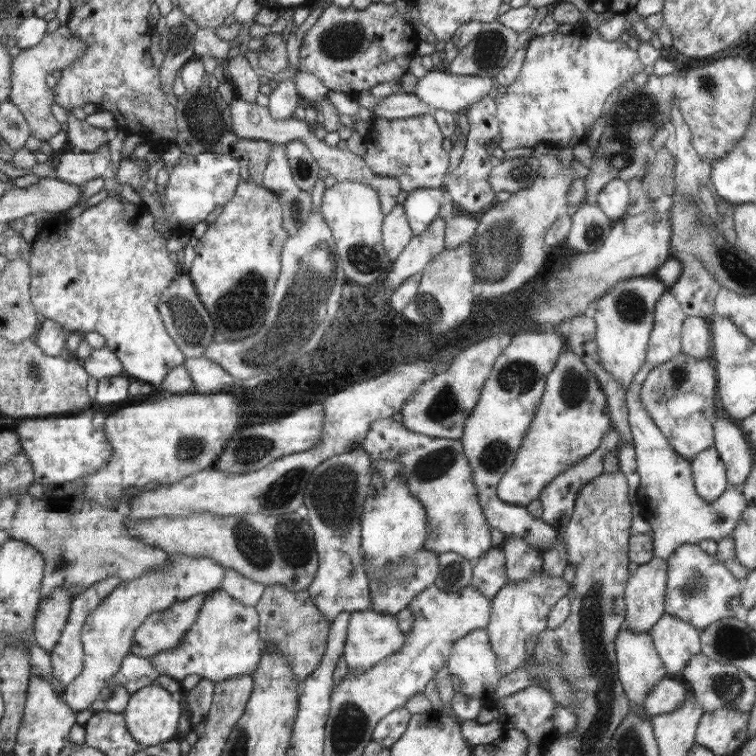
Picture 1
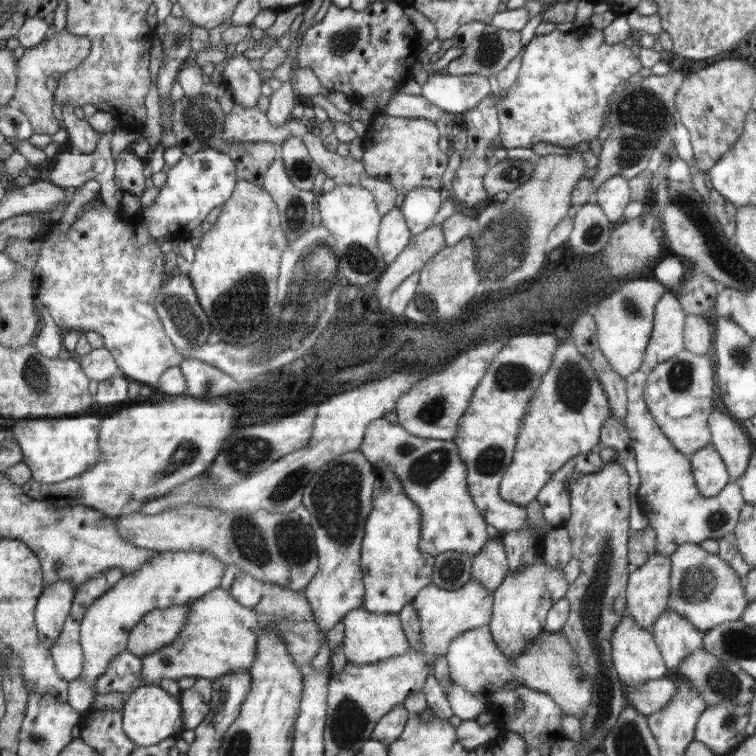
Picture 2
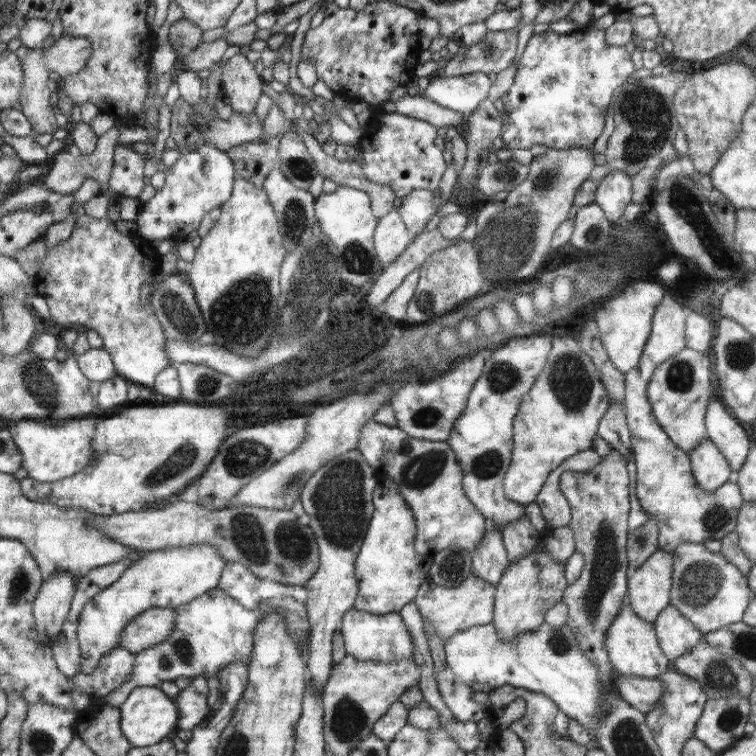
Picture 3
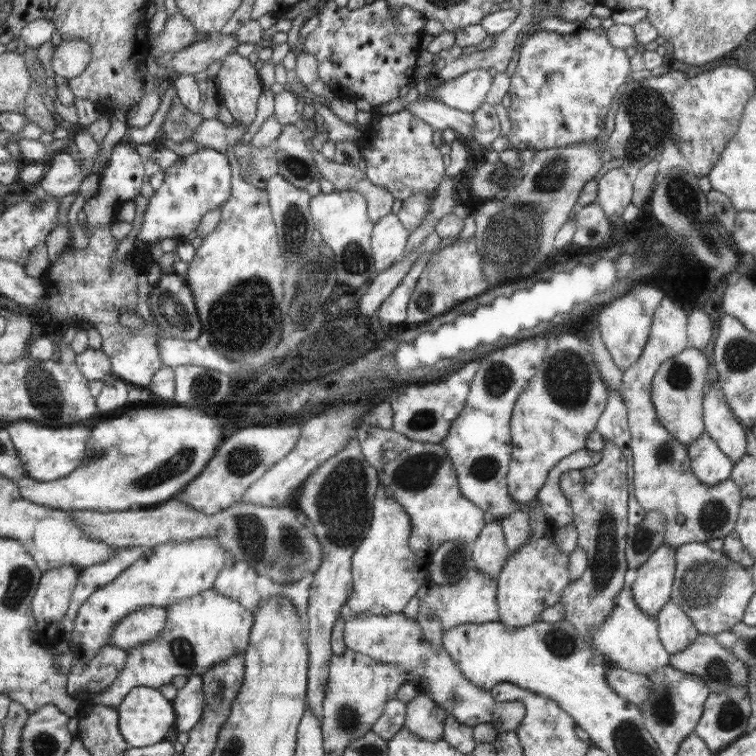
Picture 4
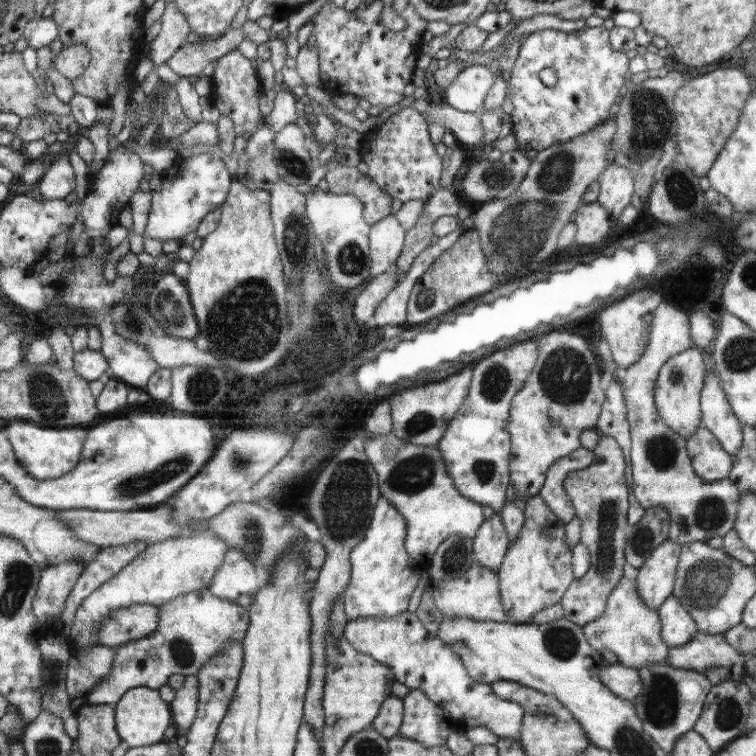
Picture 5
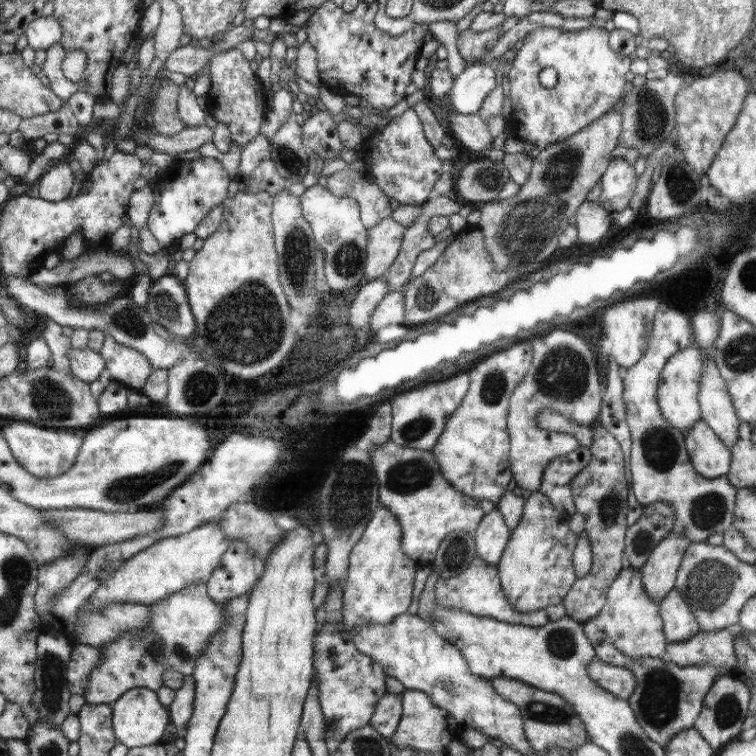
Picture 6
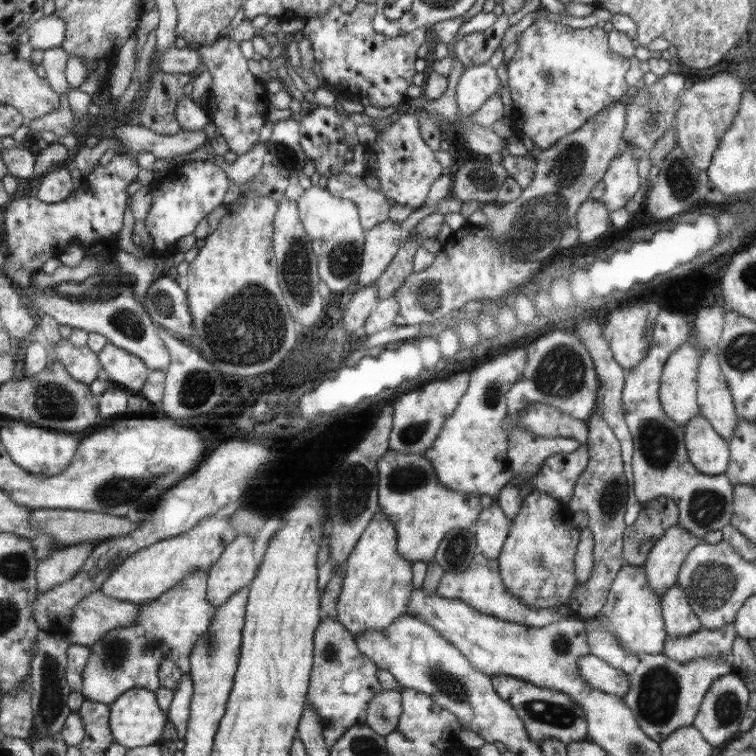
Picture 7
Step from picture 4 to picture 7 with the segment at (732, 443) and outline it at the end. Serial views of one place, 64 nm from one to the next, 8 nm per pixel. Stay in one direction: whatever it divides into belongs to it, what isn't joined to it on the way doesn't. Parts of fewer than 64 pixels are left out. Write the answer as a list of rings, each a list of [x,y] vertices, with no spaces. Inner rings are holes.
[[[703,348],[697,384],[699,384],[697,386],[697,406],[699,406],[701,418],[705,418],[711,424],[711,428],[723,440],[729,442],[741,418],[735,412],[735,404],[727,388],[727,380],[721,372],[721,364],[717,360],[715,350]]]

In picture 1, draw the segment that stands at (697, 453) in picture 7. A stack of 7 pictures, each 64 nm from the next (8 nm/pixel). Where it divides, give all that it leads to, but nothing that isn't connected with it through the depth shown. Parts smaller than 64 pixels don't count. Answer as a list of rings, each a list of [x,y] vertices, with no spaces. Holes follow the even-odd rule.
[[[715,446],[691,458],[691,472],[697,494],[707,502],[717,500],[731,486],[727,482],[727,472],[723,462],[719,460],[719,454],[715,452]]]

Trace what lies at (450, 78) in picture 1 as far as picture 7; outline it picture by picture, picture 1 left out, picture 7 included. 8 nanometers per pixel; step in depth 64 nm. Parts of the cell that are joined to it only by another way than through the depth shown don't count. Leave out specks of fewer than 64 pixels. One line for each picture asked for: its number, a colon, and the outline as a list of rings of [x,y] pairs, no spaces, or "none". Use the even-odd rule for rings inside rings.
2: [[[431,72],[427,82],[421,86],[421,94],[429,98],[431,104],[451,114],[465,114],[483,102],[489,92],[491,88],[487,76],[481,74],[451,76],[447,72]]]
3: [[[483,72],[449,76],[449,78],[445,78],[443,74],[435,74],[431,76],[425,88],[427,98],[463,114],[471,114],[473,110],[477,110],[477,106],[491,94],[493,94],[493,84]]]
4: [[[479,68],[467,74],[461,74],[449,82],[443,82],[435,88],[429,88],[427,96],[451,108],[473,114],[483,102],[487,102],[491,86],[493,86],[493,78],[489,76],[487,70]]]
5: [[[467,66],[463,72],[457,74],[451,86],[447,86],[441,92],[441,96],[453,108],[477,114],[485,106],[485,100],[495,84],[495,78],[497,74],[493,74],[489,66]]]
6: [[[487,64],[467,66],[455,80],[449,92],[451,108],[463,114],[477,114],[485,98],[499,84],[499,76]]]
7: [[[481,64],[473,68],[465,68],[457,86],[455,86],[455,100],[459,106],[461,116],[475,114],[485,100],[501,90],[499,78],[491,64]]]

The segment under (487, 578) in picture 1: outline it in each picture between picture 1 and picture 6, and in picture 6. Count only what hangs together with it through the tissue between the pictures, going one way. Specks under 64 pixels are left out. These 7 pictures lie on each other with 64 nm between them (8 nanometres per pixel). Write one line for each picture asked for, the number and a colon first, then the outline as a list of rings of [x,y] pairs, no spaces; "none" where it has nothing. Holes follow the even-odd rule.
2: [[[503,536],[489,540],[485,548],[473,556],[473,578],[483,584],[483,588],[491,590],[491,594],[503,584],[503,580],[511,572],[501,538]]]
3: [[[495,526],[493,532],[485,532],[483,540],[479,542],[479,546],[475,546],[475,550],[471,550],[471,554],[473,554],[471,556],[473,574],[497,586],[501,576],[505,574],[505,568],[509,568],[511,564],[509,554],[503,546],[499,526]]]
4: [[[493,520],[491,524],[487,524],[471,544],[471,558],[475,560],[473,568],[479,568],[481,572],[485,572],[495,580],[505,568],[505,562],[509,556],[511,552],[505,546],[505,536],[499,520]]]
5: [[[493,514],[489,520],[485,520],[479,526],[473,538],[473,560],[497,572],[503,564],[507,548],[509,548],[509,540],[503,520],[499,514]]]
6: [[[495,508],[493,512],[485,514],[483,520],[479,522],[477,530],[473,532],[475,536],[475,556],[483,558],[489,564],[499,564],[503,550],[511,538],[511,528],[505,524],[505,518],[501,512]]]

